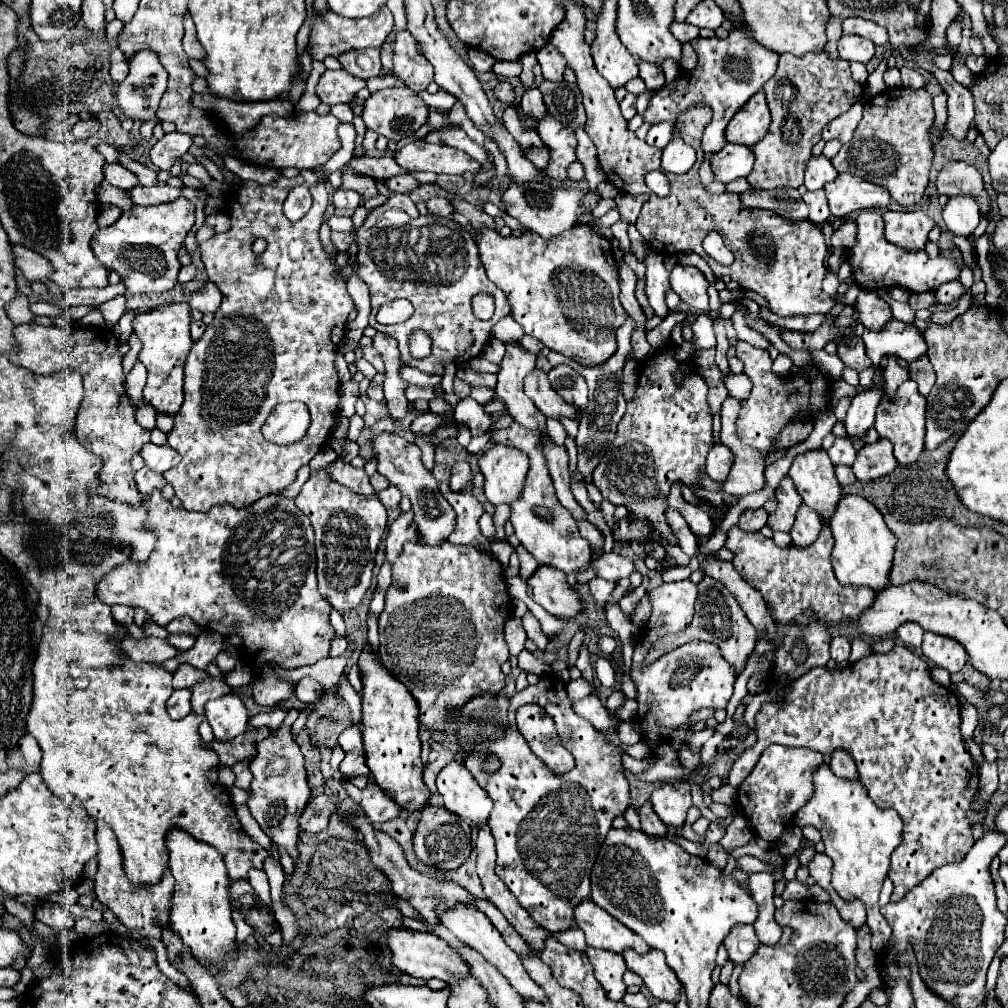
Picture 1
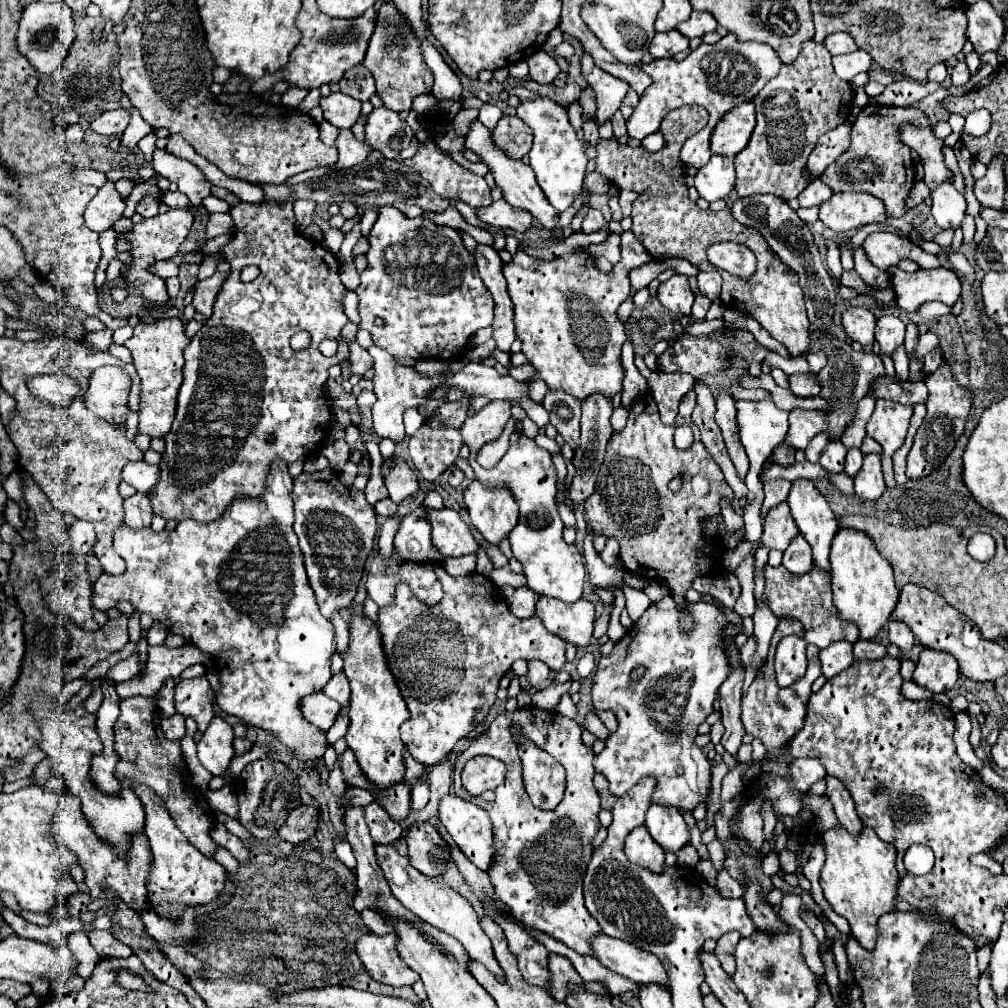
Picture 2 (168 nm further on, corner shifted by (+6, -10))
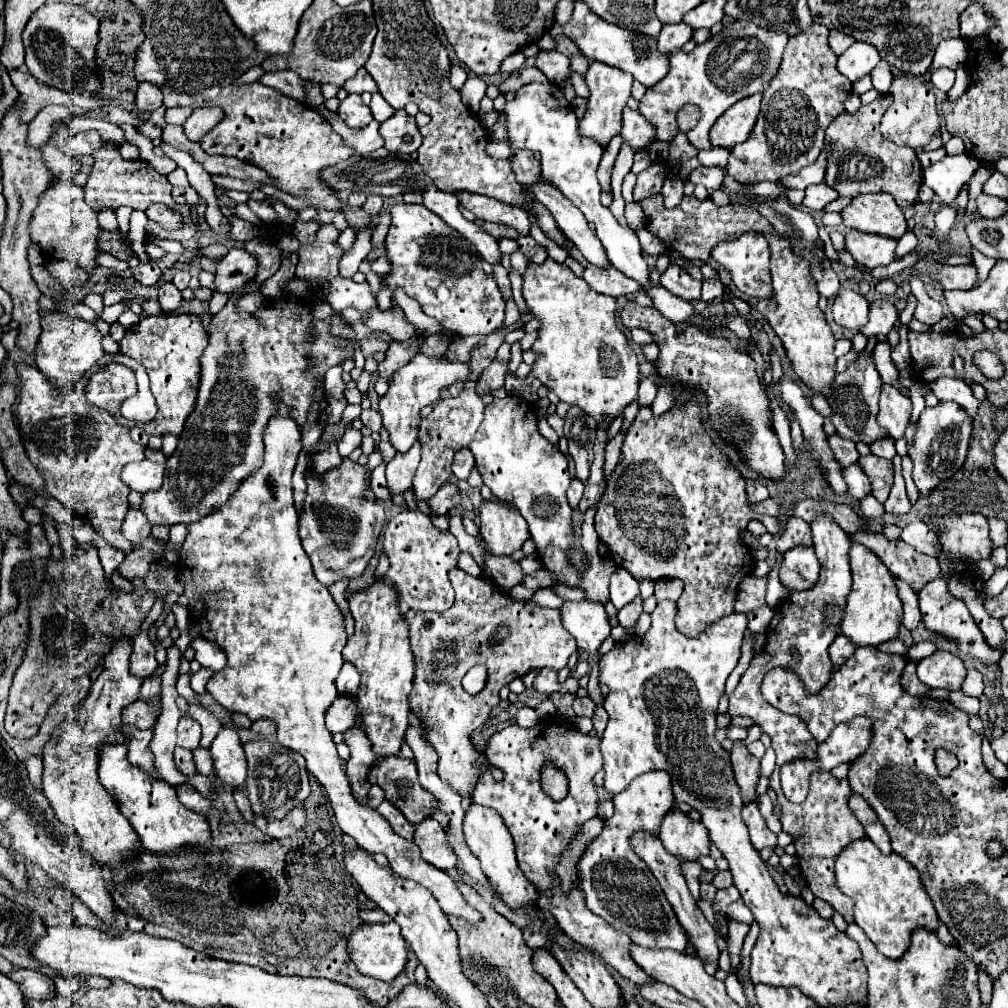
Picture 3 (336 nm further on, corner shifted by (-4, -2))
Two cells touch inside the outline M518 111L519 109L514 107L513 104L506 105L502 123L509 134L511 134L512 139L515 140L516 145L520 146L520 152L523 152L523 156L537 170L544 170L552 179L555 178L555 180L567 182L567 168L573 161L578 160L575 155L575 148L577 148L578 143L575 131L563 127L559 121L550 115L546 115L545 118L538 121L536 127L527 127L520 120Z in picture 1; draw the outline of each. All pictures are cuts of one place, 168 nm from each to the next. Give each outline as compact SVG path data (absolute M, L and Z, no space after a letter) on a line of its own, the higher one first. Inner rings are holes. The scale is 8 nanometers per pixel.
M506 105L502 123L516 145L520 146L520 152L537 170L546 170L551 160L551 150L537 133L536 127L527 127L520 120L519 109L514 105Z
M550 115L538 121L536 129L539 136L542 136L543 142L551 150L550 164L544 171L552 179L567 182L567 168L573 161L578 160L575 155L578 143L575 131L563 127Z

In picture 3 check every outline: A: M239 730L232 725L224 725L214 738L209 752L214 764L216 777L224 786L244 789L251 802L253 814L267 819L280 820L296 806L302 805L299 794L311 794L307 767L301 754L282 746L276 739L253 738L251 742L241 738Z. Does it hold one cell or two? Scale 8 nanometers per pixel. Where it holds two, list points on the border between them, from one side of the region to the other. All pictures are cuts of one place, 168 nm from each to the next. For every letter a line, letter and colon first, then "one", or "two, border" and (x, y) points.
A: two, border (243, 740), (242, 748), (247, 762), (244, 788)

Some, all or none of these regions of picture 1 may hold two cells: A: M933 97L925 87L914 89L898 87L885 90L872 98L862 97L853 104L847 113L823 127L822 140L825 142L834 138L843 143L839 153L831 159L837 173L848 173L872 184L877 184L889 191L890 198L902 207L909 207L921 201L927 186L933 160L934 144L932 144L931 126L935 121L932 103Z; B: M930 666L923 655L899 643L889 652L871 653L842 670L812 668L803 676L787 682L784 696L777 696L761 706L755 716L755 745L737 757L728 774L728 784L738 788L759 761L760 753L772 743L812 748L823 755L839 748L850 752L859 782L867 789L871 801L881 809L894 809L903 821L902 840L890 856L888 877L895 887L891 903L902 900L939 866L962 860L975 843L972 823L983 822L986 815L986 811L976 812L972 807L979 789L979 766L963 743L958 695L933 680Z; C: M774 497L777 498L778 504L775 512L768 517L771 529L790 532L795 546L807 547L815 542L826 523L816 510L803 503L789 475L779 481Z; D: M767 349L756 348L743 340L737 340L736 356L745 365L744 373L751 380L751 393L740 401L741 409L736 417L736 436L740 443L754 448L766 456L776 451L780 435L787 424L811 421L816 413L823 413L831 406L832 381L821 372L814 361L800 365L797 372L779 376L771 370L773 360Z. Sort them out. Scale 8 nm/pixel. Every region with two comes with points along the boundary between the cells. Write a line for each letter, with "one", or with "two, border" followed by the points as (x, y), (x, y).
A: two, border (867, 99), (856, 128), (850, 139), (843, 143)
B: one
C: two, border (802, 502), (797, 508), (790, 531)
D: one

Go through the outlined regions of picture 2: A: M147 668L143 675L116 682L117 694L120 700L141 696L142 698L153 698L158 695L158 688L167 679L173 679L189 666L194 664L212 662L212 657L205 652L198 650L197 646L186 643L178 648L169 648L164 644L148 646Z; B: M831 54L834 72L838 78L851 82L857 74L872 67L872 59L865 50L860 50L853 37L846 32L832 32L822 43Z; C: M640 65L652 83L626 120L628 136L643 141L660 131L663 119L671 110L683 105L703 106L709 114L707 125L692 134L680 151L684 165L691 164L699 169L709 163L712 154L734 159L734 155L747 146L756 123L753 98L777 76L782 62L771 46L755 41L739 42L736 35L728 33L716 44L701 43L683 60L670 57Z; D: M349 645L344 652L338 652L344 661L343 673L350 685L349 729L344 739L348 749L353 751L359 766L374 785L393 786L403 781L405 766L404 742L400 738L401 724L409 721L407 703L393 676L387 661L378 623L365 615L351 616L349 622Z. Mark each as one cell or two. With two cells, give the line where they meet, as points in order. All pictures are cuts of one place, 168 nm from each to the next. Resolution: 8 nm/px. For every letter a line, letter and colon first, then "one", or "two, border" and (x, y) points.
A: one
B: two, border (859, 49), (845, 53), (832, 57)
C: two, border (752, 101), (743, 101), (729, 109), (716, 122), (709, 136), (709, 148), (712, 153)
D: one

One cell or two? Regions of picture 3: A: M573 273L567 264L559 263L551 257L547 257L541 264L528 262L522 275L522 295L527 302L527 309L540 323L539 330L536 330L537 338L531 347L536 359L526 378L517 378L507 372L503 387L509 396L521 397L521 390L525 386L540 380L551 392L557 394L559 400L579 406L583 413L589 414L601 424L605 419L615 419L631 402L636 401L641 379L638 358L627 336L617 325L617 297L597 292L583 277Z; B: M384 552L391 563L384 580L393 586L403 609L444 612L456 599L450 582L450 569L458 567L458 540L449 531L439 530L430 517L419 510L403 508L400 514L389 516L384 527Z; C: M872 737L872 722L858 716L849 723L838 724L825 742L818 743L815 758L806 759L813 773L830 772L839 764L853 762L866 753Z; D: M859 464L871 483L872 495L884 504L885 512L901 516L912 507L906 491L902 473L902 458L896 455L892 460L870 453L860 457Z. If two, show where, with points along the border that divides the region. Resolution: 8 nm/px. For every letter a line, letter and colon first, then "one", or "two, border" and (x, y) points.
A: one
B: one
C: one
D: two, border (892, 460), (893, 483), (884, 503)

